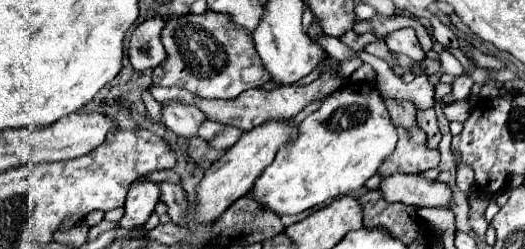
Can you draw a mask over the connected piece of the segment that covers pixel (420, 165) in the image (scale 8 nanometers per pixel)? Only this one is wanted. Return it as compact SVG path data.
M419 126L411 130L399 128L397 132L399 132L397 148L379 168L381 176L393 176L395 172L419 174L439 164L439 150L427 148L427 136Z

